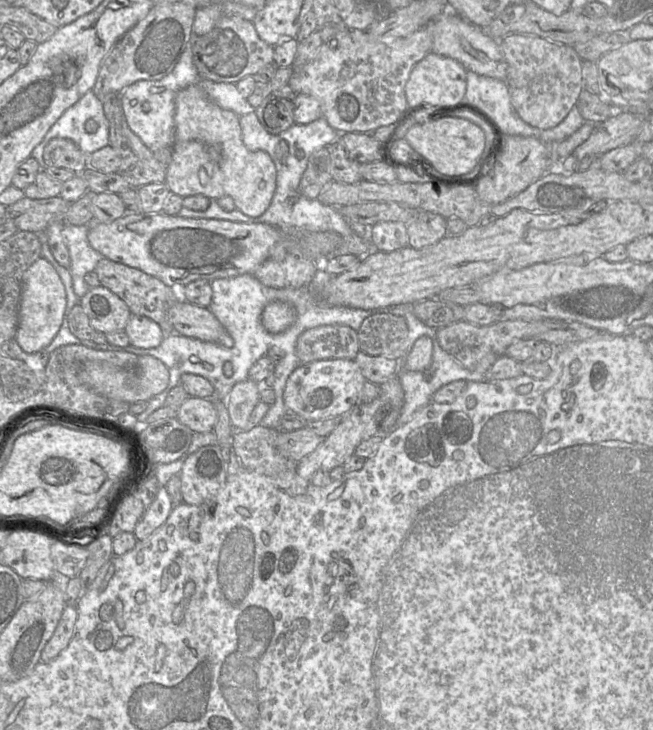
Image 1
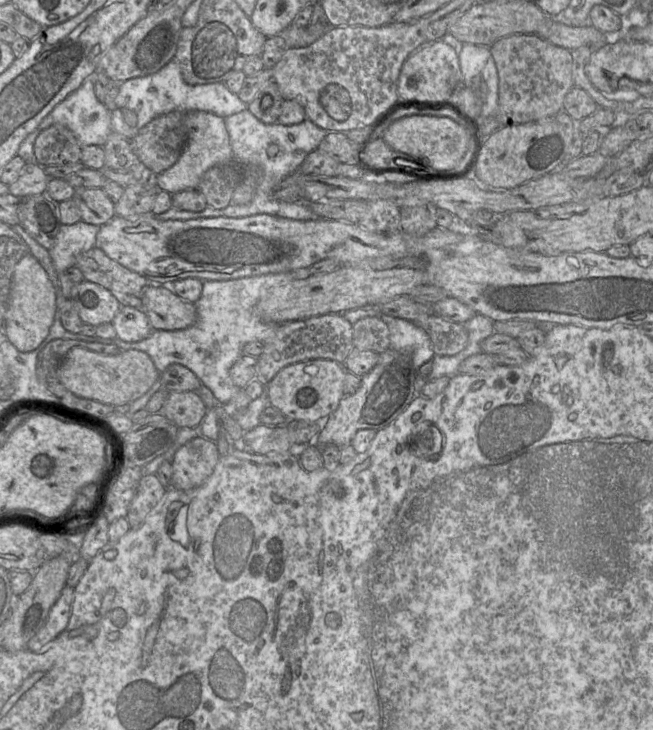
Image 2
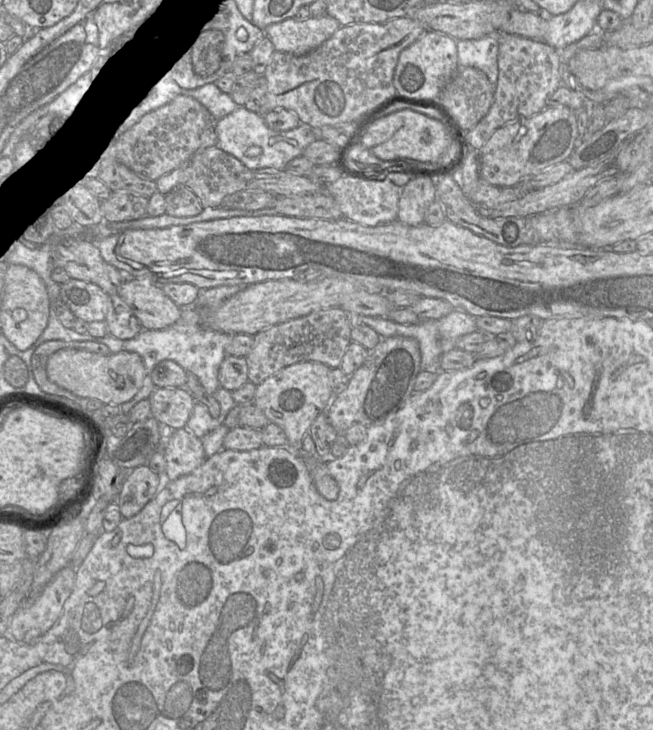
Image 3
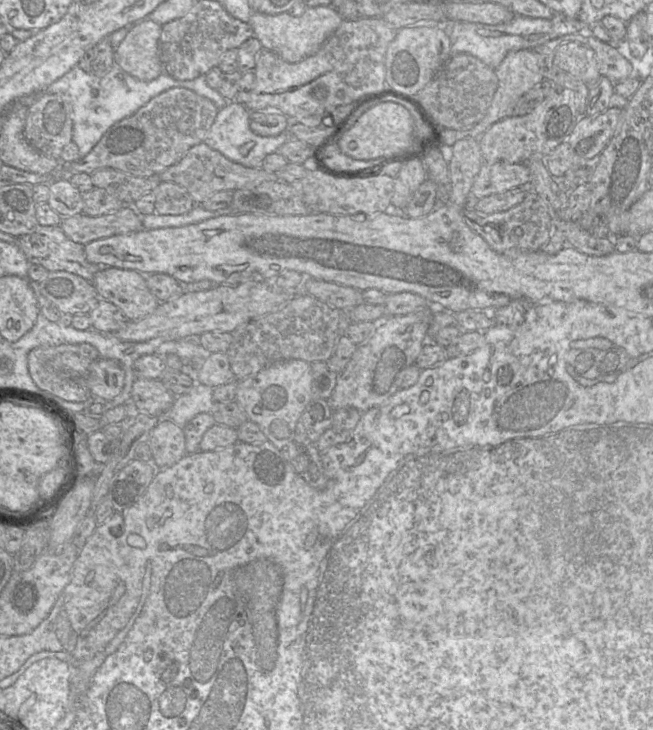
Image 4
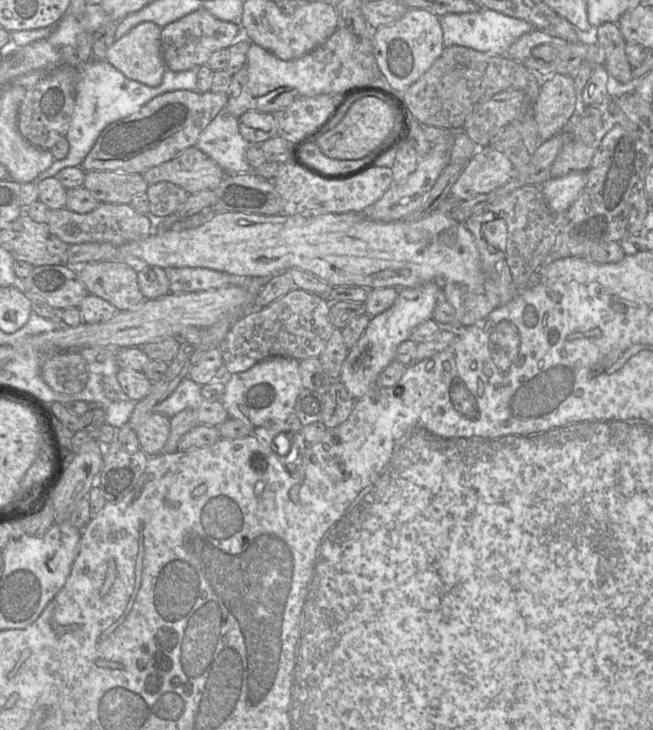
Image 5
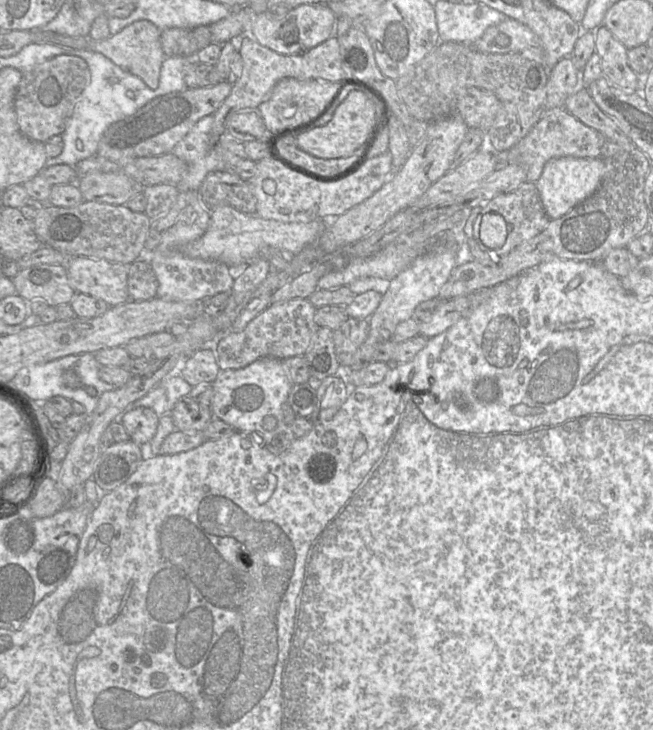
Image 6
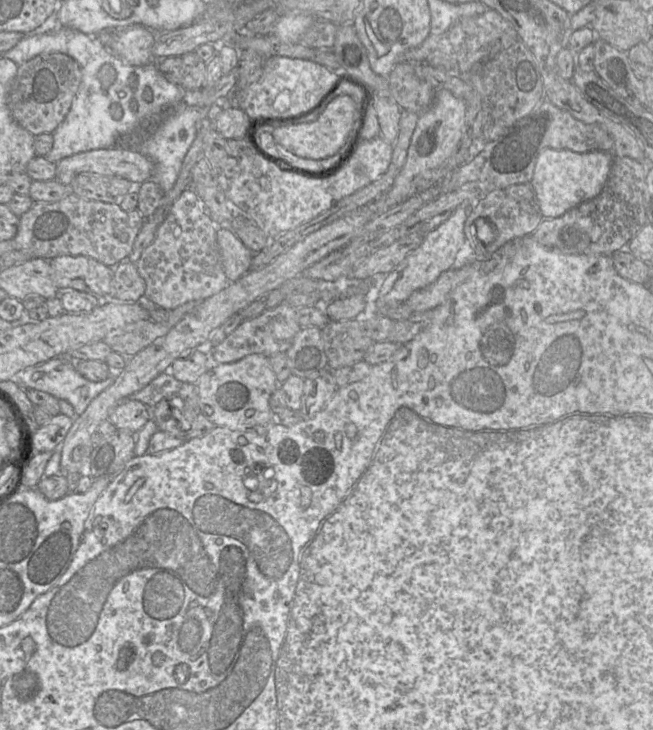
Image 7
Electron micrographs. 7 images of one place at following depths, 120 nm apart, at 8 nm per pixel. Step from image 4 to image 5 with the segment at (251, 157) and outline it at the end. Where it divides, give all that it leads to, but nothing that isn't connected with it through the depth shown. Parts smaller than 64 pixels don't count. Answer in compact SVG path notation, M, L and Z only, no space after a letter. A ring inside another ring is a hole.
M223 108L217 115L216 117L209 123L209 125L202 131L200 134L198 141L196 143L196 147L203 151L206 155L208 155L212 160L214 160L227 174L238 174L238 173L247 173L251 172L252 168L249 165L249 163L246 160L246 151L250 147L250 145L260 145L260 144L251 144L247 140L243 138L239 131L239 117L233 116L226 108Z

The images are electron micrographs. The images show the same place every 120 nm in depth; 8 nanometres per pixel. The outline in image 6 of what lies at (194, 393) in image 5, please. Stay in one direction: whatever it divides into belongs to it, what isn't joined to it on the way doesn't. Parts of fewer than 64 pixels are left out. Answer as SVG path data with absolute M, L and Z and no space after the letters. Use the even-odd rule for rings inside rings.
M178 373L165 377L145 396L136 400L130 407L152 409L159 417L170 415L177 402L188 396L192 386Z

